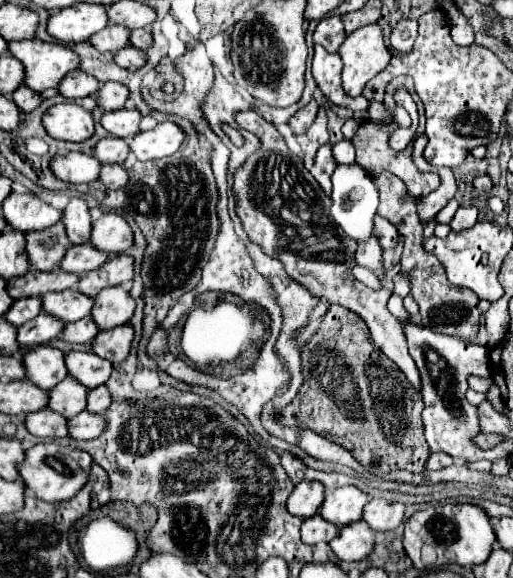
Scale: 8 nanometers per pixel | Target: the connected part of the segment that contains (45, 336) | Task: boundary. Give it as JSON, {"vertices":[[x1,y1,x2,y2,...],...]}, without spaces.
{"vertices":[[41,313,35,319,27,321,25,325,17,327,17,339,21,345,35,347,35,345,43,345,43,343,51,341,61,331,63,331,63,323,59,319,55,319,47,313]]}

